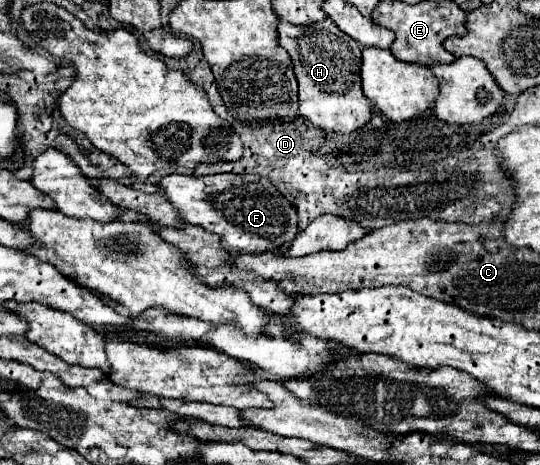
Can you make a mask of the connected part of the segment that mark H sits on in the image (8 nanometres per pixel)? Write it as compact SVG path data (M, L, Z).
M325 18L315 24L297 26L291 22L279 22L277 26L279 46L285 48L293 60L293 72L299 84L299 110L313 126L333 132L353 132L365 126L371 118L371 106L361 90L361 46L347 34L343 34L331 18Z

